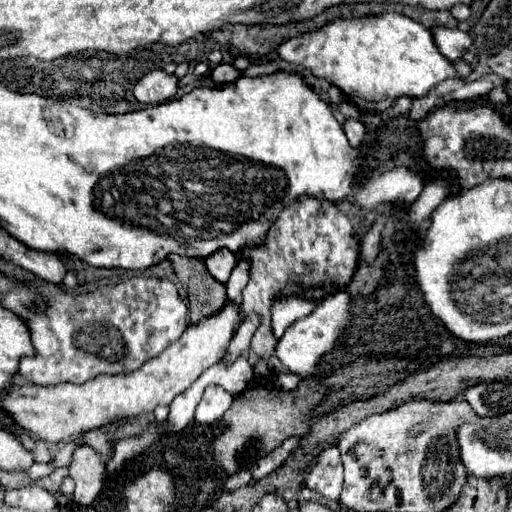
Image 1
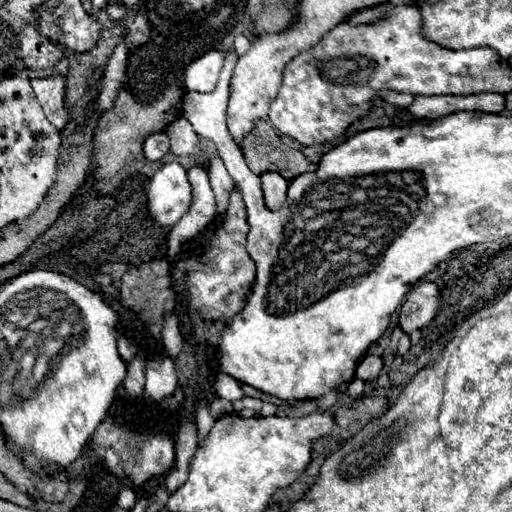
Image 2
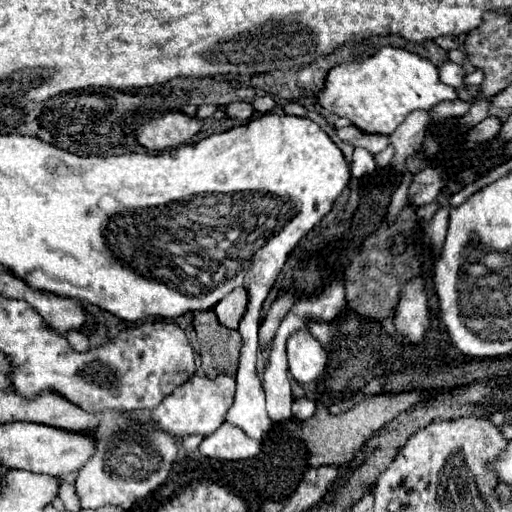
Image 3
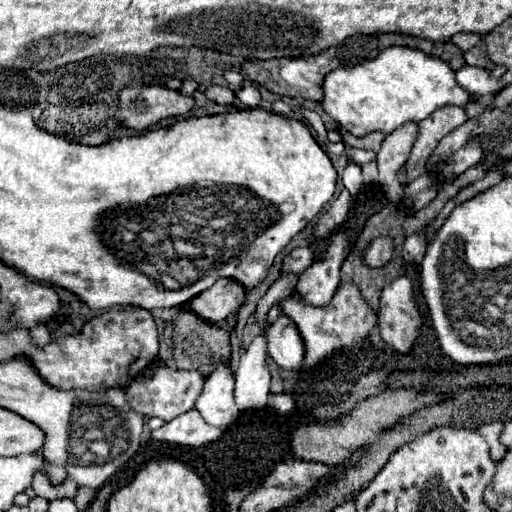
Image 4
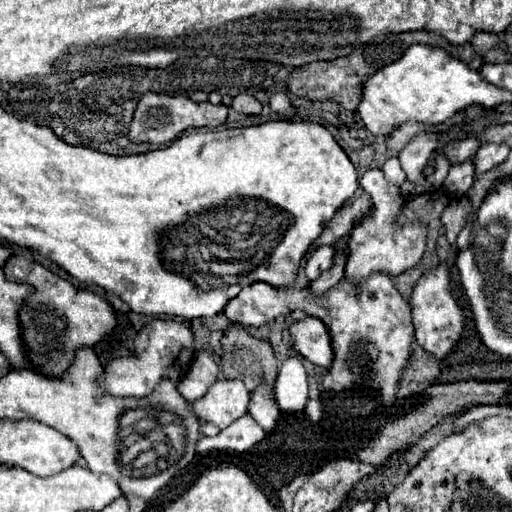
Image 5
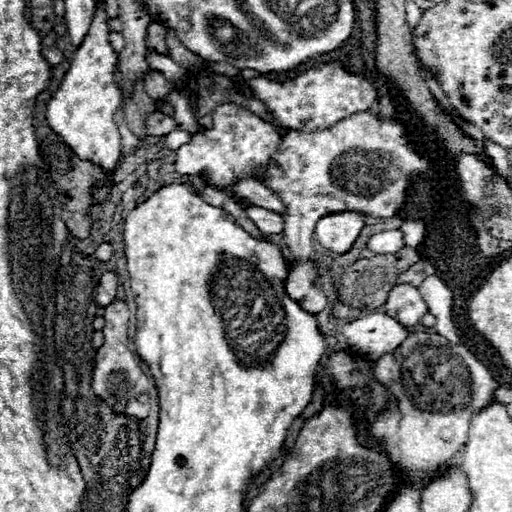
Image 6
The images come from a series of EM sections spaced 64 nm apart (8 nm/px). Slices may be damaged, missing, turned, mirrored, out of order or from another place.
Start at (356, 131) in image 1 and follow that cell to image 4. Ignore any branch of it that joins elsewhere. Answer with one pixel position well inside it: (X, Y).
(353, 180)

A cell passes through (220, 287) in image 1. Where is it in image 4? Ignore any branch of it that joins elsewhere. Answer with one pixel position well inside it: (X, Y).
(197, 347)

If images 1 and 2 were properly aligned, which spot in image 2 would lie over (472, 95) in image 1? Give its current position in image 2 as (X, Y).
(148, 495)

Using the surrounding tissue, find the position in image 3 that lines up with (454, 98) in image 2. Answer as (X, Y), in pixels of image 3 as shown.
(34, 309)

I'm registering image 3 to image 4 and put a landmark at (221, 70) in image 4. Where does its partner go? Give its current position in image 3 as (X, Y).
(240, 88)

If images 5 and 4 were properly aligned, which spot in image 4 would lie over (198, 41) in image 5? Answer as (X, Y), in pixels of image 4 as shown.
(170, 26)

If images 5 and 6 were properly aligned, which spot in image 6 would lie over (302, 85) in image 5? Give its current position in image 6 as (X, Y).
(86, 233)

